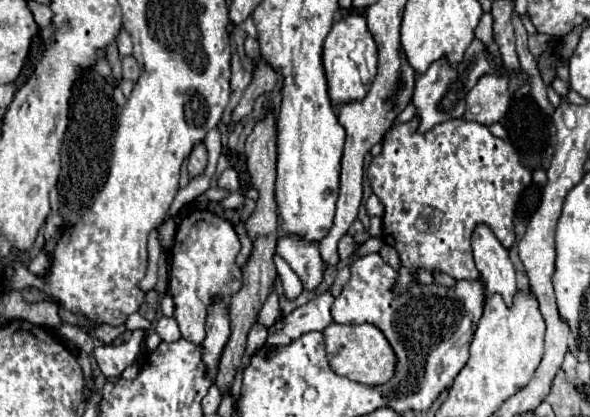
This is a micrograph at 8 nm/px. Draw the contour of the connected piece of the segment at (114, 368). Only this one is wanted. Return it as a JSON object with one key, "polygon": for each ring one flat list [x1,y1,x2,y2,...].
{"polygon":[[138,329,132,333,130,341,128,343,122,343,122,345,104,345,104,347,98,347,94,349,94,357,104,373,104,377,110,381,110,383,116,383,122,375,122,371,136,361,138,353,140,353,140,345,142,345,142,339,144,339,144,331]]}

